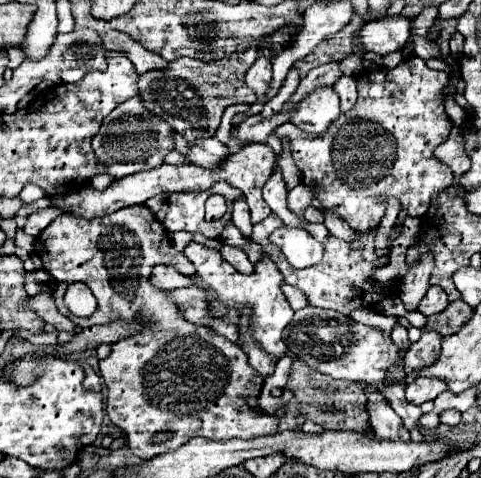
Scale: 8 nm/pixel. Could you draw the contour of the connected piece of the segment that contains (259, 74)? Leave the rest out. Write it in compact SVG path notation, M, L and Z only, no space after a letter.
M258 57L254 61L254 65L244 75L244 85L250 87L256 95L256 103L250 107L252 109L250 113L260 113L262 111L262 107L266 103L270 83L272 83L272 63L264 57Z

